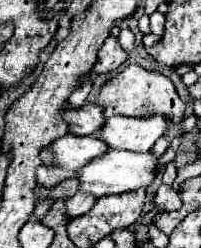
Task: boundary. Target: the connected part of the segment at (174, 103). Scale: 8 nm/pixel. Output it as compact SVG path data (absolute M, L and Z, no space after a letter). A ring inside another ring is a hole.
M129 64L119 74L111 76L101 86L101 92L97 96L97 104L103 108L105 118L109 118L113 114L133 116L133 118L145 118L145 116L151 116L151 114L161 114L171 124L179 124L183 120L183 112L185 112L185 104L177 96L173 82L165 74L145 70L137 64Z

